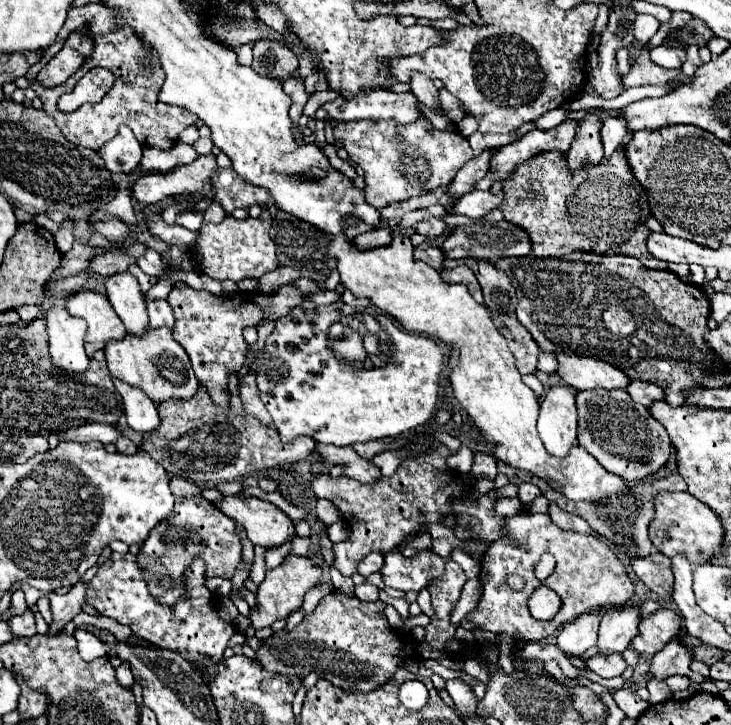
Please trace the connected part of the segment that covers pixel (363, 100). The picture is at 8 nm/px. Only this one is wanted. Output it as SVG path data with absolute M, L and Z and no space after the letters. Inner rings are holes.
M358 91L352 99L340 99L322 105L330 119L396 119L398 123L412 123L422 113L412 93L390 93L390 91Z

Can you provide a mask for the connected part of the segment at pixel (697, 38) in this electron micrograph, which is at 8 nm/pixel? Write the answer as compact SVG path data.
M690 19L686 25L672 29L670 35L664 39L666 47L690 47L690 45L706 45L710 39L714 37L714 33L710 31L710 27L706 27L706 23L702 19Z

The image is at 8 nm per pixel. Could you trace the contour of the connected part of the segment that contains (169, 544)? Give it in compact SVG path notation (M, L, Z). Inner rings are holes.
M172 477L170 479L170 489L176 499L172 513L160 521L144 541L140 553L138 553L138 563L142 567L142 575L148 583L150 593L166 605L174 605L180 601L184 595L184 581L182 573L190 565L194 557L202 557L206 563L206 577L224 577L230 579L236 565L242 559L242 543L236 531L236 525L230 517L226 517L222 511L216 511L216 507L206 501L200 495L200 489L184 479ZM170 577L174 587L170 591L164 591L160 587L160 579Z

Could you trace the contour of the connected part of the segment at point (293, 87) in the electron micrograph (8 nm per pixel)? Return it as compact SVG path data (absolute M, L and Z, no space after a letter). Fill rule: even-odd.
M290 77L284 81L284 91L286 95L290 95L292 99L292 105L290 105L290 119L296 123L302 115L302 107L306 105L308 101L308 93L306 93L306 87L304 87L304 81L300 77Z

